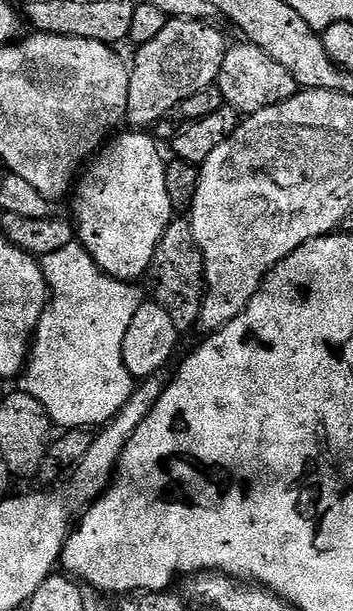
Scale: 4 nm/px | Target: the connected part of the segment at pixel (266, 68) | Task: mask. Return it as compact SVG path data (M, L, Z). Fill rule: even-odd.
M245 40L231 45L224 56L224 64L220 64L217 86L222 93L225 105L238 111L239 115L249 116L269 106L280 104L292 95L299 93L298 82L281 64L276 64L268 52L256 48L256 44Z

